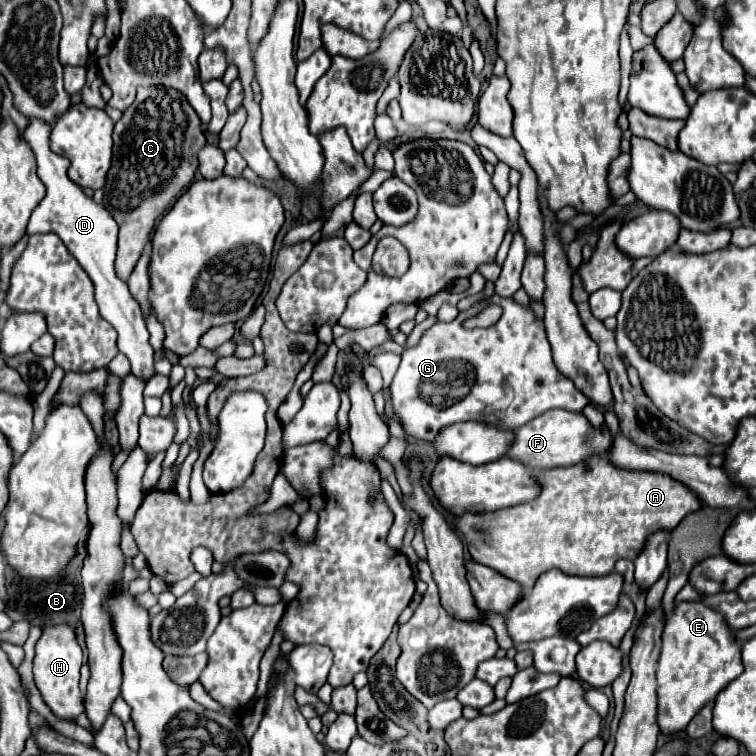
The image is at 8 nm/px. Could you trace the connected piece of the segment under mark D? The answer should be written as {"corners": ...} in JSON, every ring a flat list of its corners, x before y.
{"corners":[[28,117,28,125,22,133,26,143,30,145,34,159,36,159,36,173,40,181,46,185,46,197,38,203,34,209,30,223,28,223,28,235,34,233,56,233,62,243,68,247,68,251,76,257,76,261,86,269,88,277,92,279,96,287,96,303,100,309,100,315,112,323,112,327,118,333,118,349,124,353,132,363,132,375,150,381,154,371,154,349,148,343,148,329,144,325,140,303,132,297,128,291,126,281,122,281,114,271,114,259,116,259,116,235,118,225,114,217,98,205,94,199,86,197,84,191,70,181,66,175,70,161,50,149,50,125,46,121,40,121,38,117]]}

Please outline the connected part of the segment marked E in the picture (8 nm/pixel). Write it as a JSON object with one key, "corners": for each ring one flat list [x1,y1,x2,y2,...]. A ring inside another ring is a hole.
{"corners":[[704,601,676,603,666,619,662,651,658,659,658,725,664,735,676,735,688,721,742,673,740,641,728,629,726,619]]}

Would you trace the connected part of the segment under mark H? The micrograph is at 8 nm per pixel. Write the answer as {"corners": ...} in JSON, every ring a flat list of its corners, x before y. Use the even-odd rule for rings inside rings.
{"corners":[[54,625,46,627,40,641,36,643,36,657,34,657,34,683,44,699,44,703,50,707,50,711,58,719,72,721,78,715,84,713,82,693,78,689,80,679,80,665,82,665,82,649,76,643,74,629,68,625]]}

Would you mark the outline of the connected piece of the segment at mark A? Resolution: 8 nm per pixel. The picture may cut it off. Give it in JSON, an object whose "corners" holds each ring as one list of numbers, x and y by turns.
{"corners":[[592,455,570,467,536,471,534,479,542,489,534,501,492,513,466,513,456,521,456,531,462,535,476,563,492,567,526,589,530,589,536,579,550,569,560,569,566,575,582,577,608,575,618,559,636,559,650,533,656,529,670,531,688,513,692,513,692,509,700,507,700,499,688,487,672,481,672,477,662,473,616,469,602,455]]}

